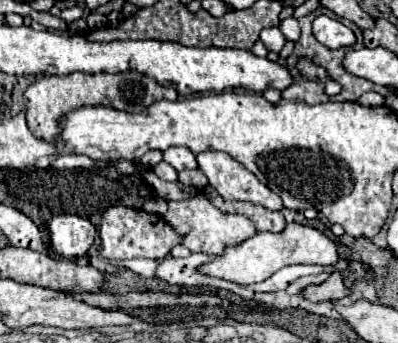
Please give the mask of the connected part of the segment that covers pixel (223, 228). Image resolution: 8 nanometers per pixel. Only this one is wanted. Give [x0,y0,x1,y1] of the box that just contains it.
[164,192,256,254]

